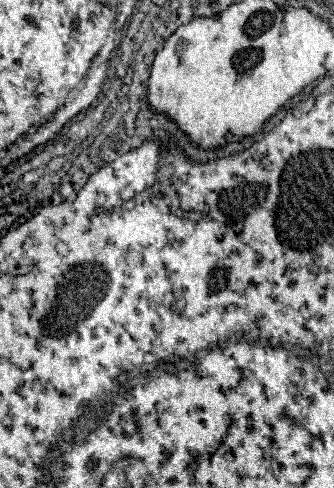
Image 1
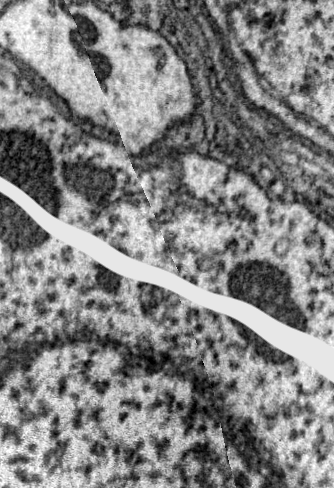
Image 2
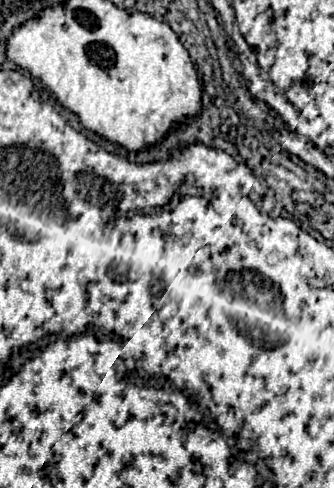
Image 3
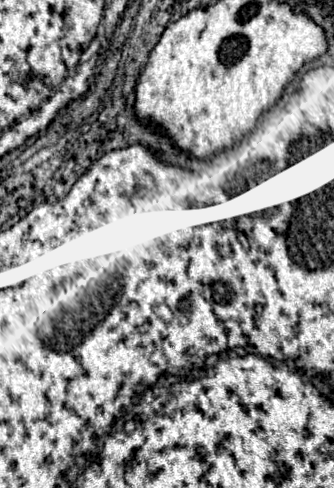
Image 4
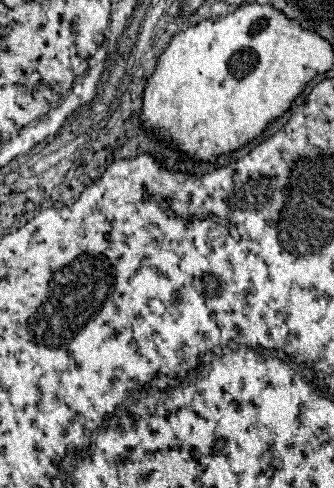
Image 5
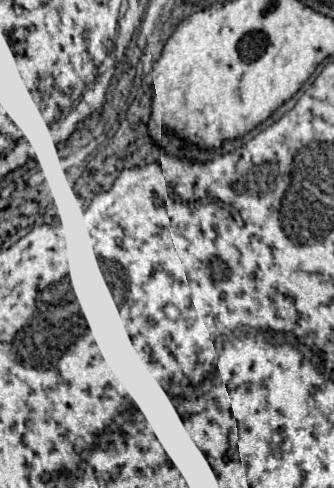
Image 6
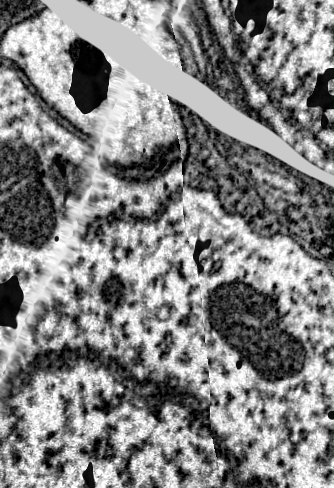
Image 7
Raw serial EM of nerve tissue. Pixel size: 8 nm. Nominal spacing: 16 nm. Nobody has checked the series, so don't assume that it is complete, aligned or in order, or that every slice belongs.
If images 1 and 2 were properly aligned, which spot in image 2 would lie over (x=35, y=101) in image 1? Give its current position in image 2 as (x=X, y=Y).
(x=310, y=96)

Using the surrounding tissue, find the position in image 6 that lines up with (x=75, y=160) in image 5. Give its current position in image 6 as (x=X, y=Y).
(x=84, y=168)

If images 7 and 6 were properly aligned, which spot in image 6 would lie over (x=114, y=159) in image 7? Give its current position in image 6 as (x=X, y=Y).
(x=215, y=144)

